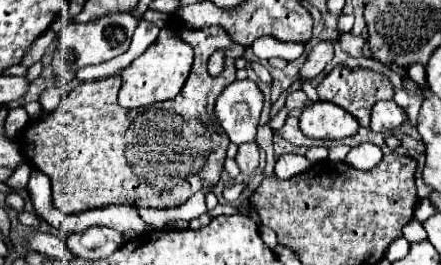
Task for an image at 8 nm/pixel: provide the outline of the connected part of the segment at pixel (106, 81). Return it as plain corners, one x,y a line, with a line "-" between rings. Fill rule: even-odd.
178,24
178,34
194,48
194,64
188,82
184,84
182,92
174,98
174,102
146,106
140,110
122,108
118,104
118,90
122,86
122,78
108,76
78,84
54,112
32,120
22,130
18,138
18,148
30,166
34,166
50,178
54,208
58,208
64,214
78,214
108,204
128,204
136,208
172,208
184,204
194,192
200,192
206,186
214,186
220,180
230,138
218,126
214,104
216,98
224,92
224,88
236,80
234,60
242,54
244,48
232,42
228,34
218,26
190,30
-
216,50
226,52
226,68
220,76
212,76
208,72
208,60

